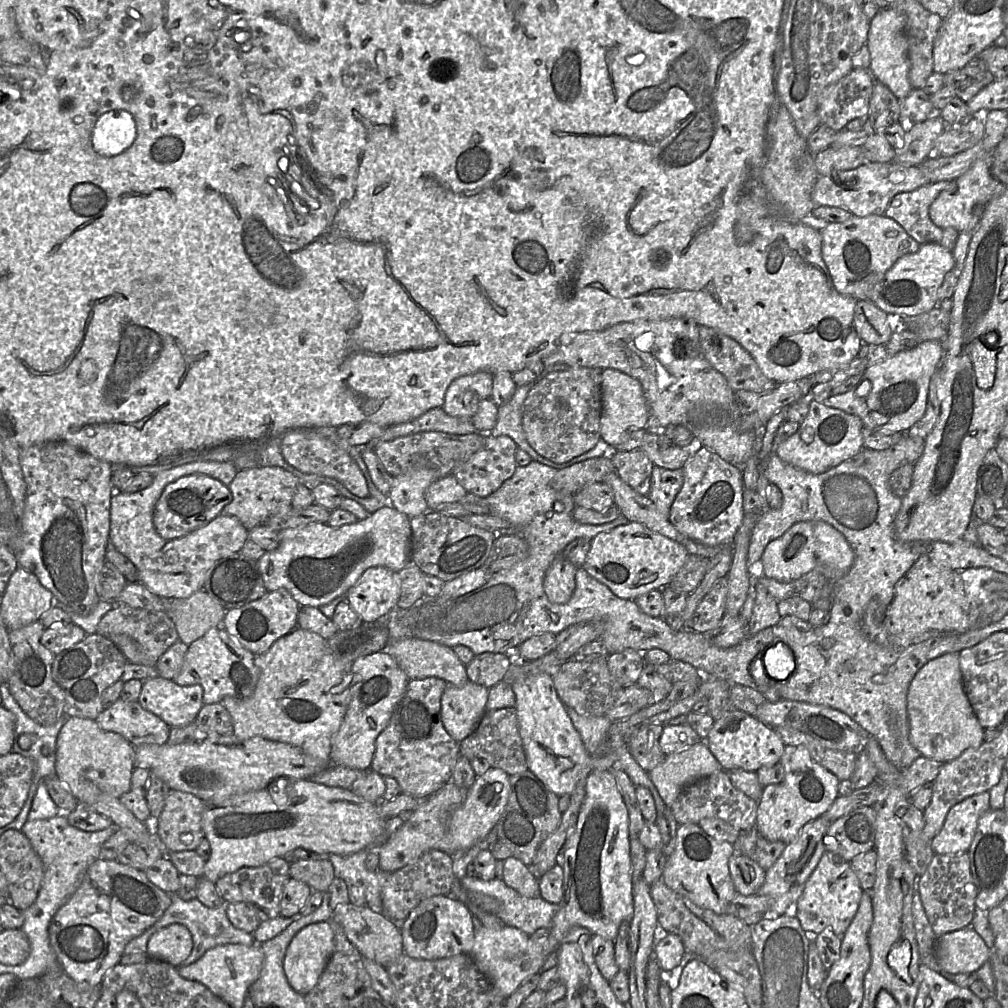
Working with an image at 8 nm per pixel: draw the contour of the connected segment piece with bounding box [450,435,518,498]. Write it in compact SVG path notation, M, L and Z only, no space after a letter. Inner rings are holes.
M484 435L483 446L450 474L456 477L458 483L468 493L485 498L499 489L514 474L517 467L515 460L517 448L518 446L510 437Z

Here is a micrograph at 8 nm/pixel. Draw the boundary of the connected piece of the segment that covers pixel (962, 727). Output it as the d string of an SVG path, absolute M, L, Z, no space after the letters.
M947 653L934 658L917 672L907 691L907 714L911 744L921 756L942 764L984 742L985 729L979 723L964 690L959 653Z

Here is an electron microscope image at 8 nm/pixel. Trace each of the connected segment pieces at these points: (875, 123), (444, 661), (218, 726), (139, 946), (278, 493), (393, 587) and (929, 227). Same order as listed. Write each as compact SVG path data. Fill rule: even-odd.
M874 80L865 117L865 130L868 134L878 133L900 120L900 102L893 92L880 81Z
M406 637L392 640L384 652L396 660L410 680L437 677L457 687L468 681L465 664L450 646Z
M221 704L204 705L194 722L177 728L170 728L166 743L182 744L203 740L209 735L229 736L233 734L233 722L229 711Z
M172 893L171 904L164 912L162 917L149 927L142 934L132 939L126 944L124 948L124 954L131 953L146 953L147 944L153 934L160 931L164 927L171 924L181 924L188 928L193 939L193 949L188 958L182 963L182 966L190 965L200 959L208 950L226 944L243 944L251 946L254 944L254 939L251 933L244 932L237 929L228 919L226 915L225 905L222 903L217 908L208 908L204 906L198 899L192 899L190 901L182 900L177 894Z
M257 466L238 470L228 485L232 500L220 514L236 517L247 530L251 530L264 524L270 516L291 506L293 495L299 483L299 479L294 474L279 466Z
M383 566L368 568L345 594L364 623L374 623L395 609L400 596L399 575Z
M939 181L899 193L894 196L884 215L894 219L919 244L939 243L944 229L932 222L929 207L951 183L952 181Z

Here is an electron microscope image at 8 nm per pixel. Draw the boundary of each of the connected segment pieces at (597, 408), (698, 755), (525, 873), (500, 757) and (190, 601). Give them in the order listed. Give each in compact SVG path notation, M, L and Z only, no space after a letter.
M569 367L549 373L531 388L522 407L522 429L539 455L557 464L565 463L588 452L601 439L602 371Z
M700 741L666 755L648 774L665 805L671 807L686 786L721 769L706 742Z
M508 857L504 860L502 881L524 897L540 896L538 879L530 867L514 857Z
M515 707L486 711L476 729L459 742L459 753L469 761L476 757L484 758L492 768L502 769L508 775L527 771L528 766Z
M202 589L187 598L167 599L164 607L175 624L179 640L187 645L210 628L221 625L227 611Z

